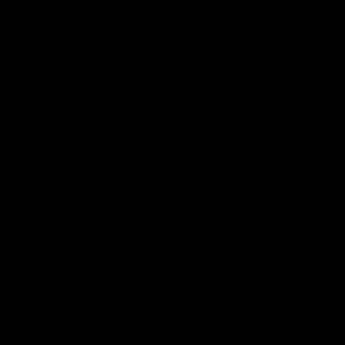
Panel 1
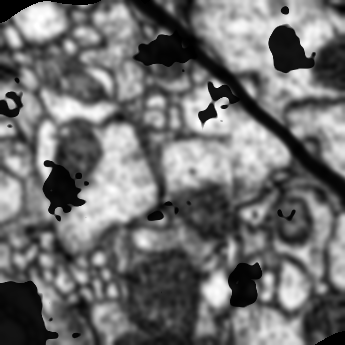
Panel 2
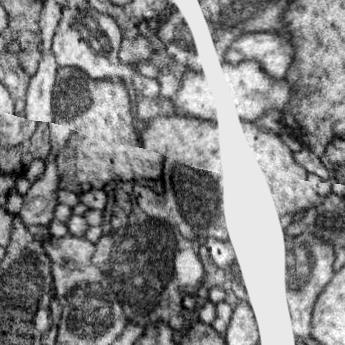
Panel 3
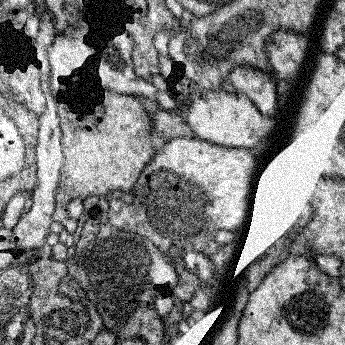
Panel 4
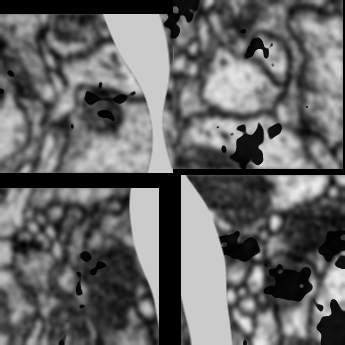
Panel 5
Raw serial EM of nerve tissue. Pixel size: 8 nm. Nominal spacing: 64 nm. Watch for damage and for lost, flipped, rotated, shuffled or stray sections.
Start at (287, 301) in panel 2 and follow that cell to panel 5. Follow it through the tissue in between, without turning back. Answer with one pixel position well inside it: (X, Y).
(267, 326)

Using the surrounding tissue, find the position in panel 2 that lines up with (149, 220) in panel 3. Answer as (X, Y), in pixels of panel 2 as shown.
(155, 262)

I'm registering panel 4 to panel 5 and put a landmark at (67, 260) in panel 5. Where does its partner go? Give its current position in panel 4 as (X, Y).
(79, 250)

